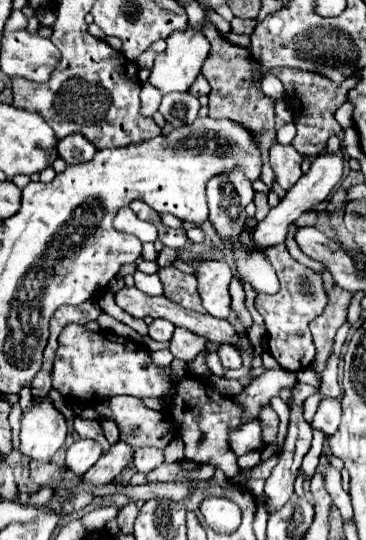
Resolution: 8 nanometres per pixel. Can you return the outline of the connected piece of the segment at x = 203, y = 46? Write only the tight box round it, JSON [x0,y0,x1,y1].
[148,25,208,93]

